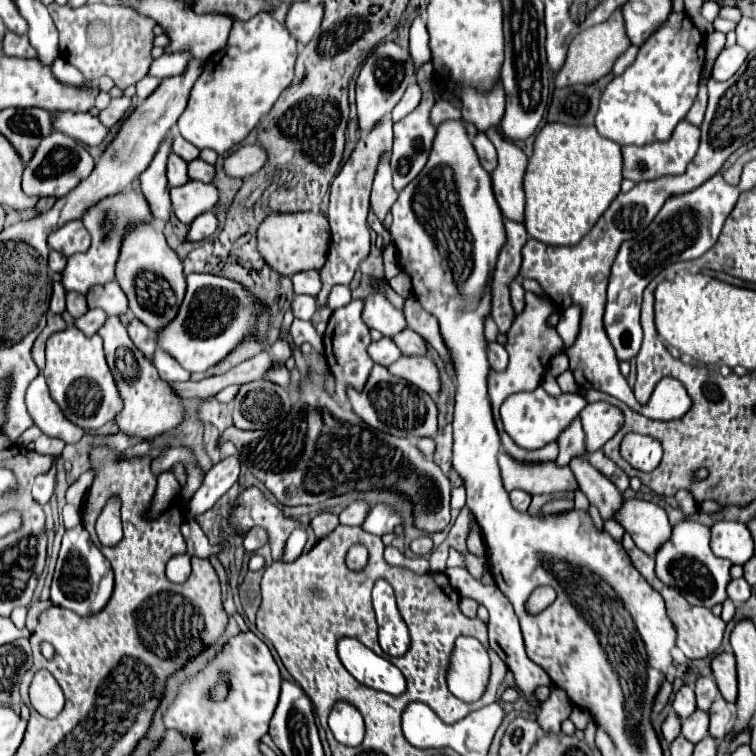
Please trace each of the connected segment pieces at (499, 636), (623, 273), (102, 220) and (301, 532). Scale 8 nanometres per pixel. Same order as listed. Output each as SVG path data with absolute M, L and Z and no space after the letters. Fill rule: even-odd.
M447 568L445 571L450 585L454 590L458 591L461 596L469 597L476 600L479 604L484 605L489 613L489 646L492 651L498 653L498 657L508 665L508 669L514 673L514 681L516 681L516 689L520 691L522 699L530 705L530 707L540 707L538 699L534 695L538 685L550 685L550 677L544 673L544 669L540 669L538 665L534 665L524 651L524 641L522 641L522 633L520 633L520 623L518 617L514 615L514 609L510 605L510 601L502 595L502 591L498 589L496 584L483 585L474 579L465 568Z
M718 173L698 189L668 199L662 211L636 239L622 243L612 267L608 285L608 303L604 313L604 327L620 361L630 361L640 351L642 343L640 305L642 305L642 293L646 285L652 281L650 277L658 275L664 267L676 261L698 259L700 255L704 255L716 243L722 223L732 211L738 195L740 195L738 187L728 185Z
M134 187L130 191L110 195L108 199L102 199L96 205L88 207L88 211L84 211L84 215L82 215L82 223L92 237L92 245L86 253L68 257L66 269L62 271L64 289L86 295L92 287L106 285L108 281L112 281L114 267L118 263L118 255L122 249L122 239L126 237L126 225L130 227L130 223L146 223L146 221L152 221L150 205L146 203L146 199L142 199L142 191L138 191Z
M298 527L298 529L294 529L294 531L292 531L292 535L290 535L290 539L288 539L288 543L286 543L284 559L282 559L282 561L290 563L290 561L298 559L298 555L304 551L306 541L308 541L308 533L306 533L306 529L300 529L300 527Z

